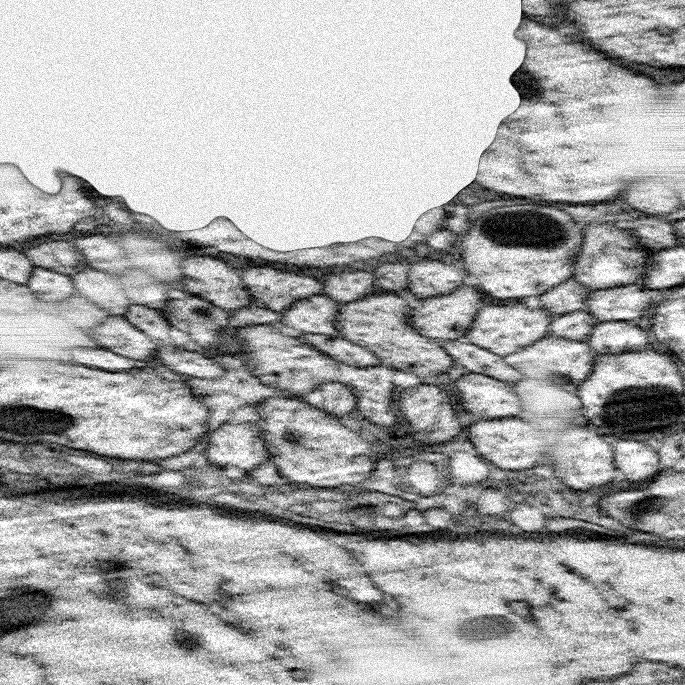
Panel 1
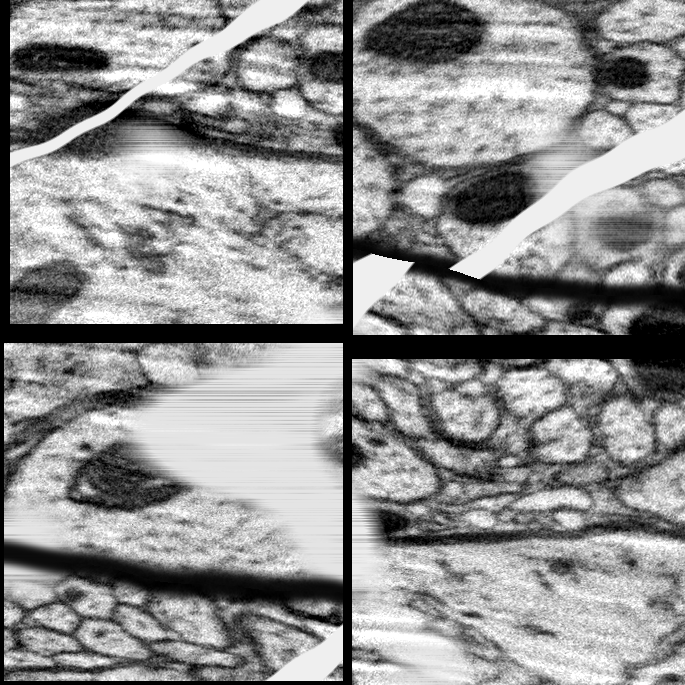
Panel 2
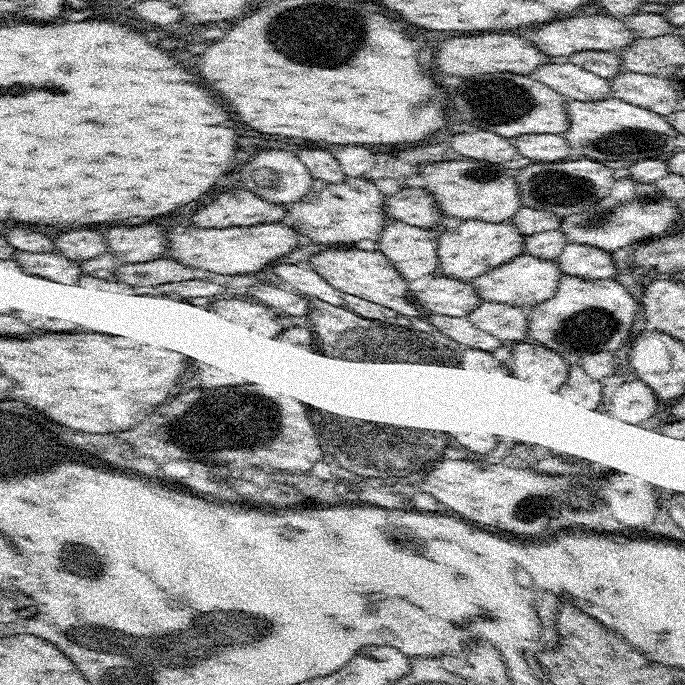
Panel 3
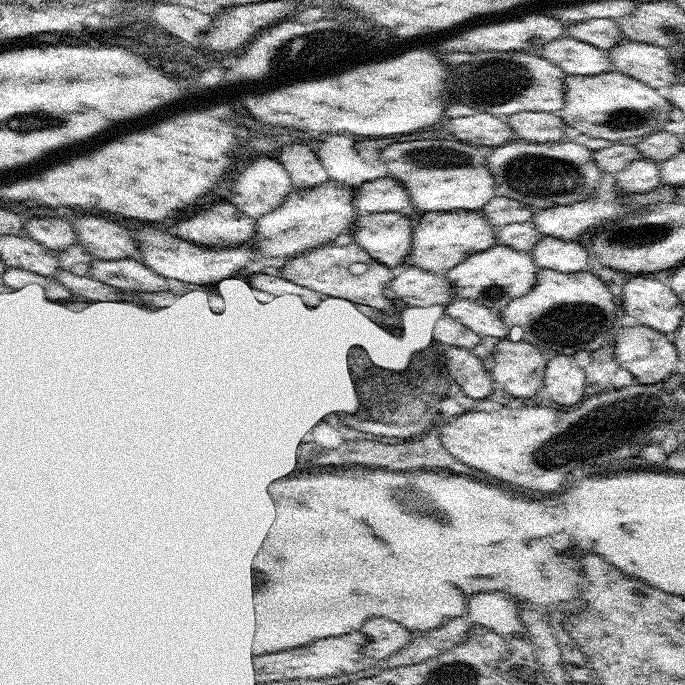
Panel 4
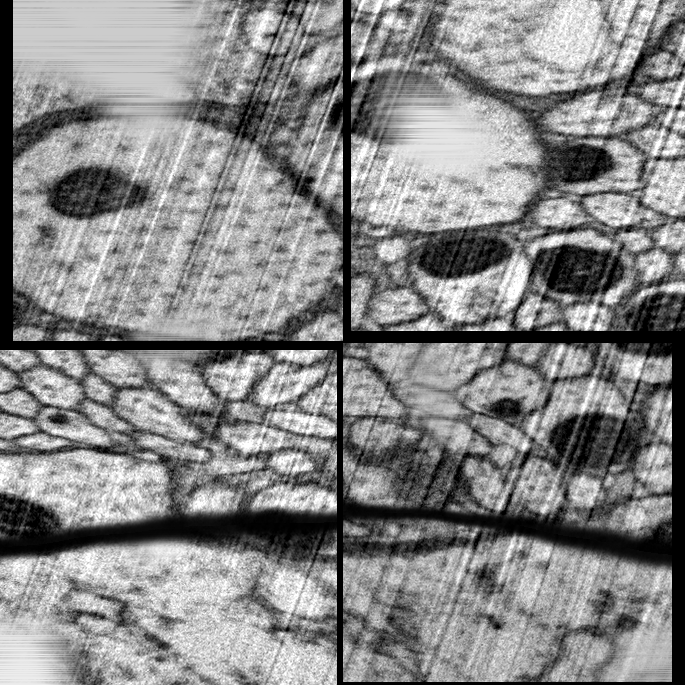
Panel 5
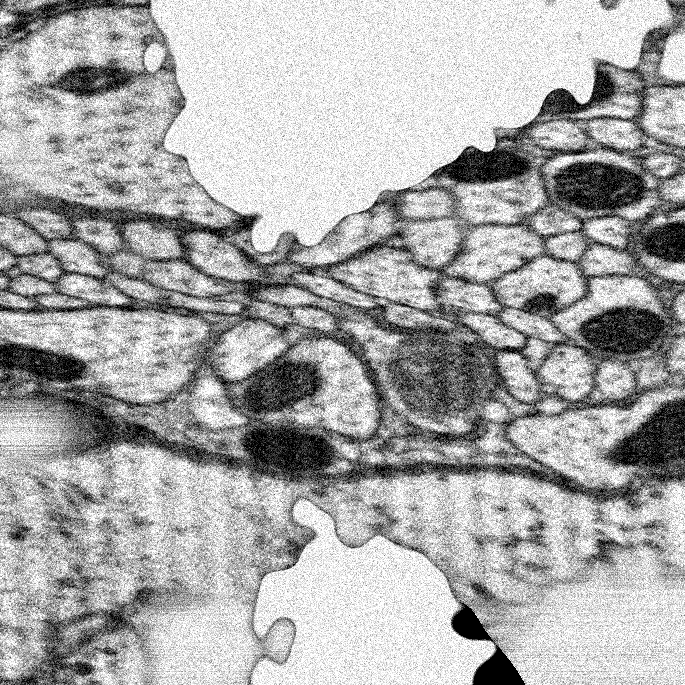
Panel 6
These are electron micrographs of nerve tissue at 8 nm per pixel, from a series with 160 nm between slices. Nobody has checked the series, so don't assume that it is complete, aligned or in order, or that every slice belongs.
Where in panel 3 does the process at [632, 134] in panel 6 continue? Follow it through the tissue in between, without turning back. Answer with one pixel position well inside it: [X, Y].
[539, 147]

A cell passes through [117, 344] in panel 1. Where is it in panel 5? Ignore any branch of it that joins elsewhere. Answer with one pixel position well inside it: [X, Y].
[73, 425]

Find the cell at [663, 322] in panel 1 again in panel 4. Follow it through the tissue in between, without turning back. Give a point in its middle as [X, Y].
[661, 236]

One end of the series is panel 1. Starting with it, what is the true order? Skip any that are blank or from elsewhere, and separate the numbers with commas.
1, 2, 5, 6, 4, 3

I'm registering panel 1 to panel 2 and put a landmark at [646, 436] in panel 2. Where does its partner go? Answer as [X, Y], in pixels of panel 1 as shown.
[612, 451]

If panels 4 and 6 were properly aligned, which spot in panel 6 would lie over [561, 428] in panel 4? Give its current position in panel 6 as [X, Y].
[622, 422]

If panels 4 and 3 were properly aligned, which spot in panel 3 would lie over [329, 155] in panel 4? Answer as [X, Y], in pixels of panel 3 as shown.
[346, 167]

